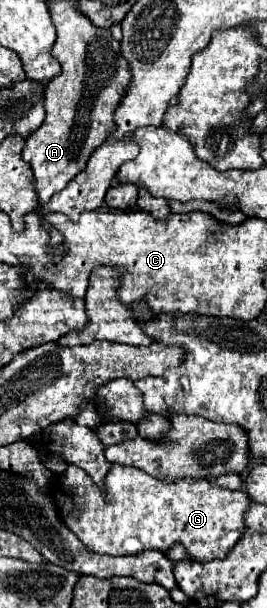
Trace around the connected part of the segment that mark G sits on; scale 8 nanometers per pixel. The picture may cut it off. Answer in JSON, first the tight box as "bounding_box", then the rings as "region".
{"bounding_box":[49,463,251,561],"region":[[[113,463],[107,477],[105,489],[101,489],[83,469],[77,465],[67,465],[67,469],[53,477],[49,483],[49,493],[53,503],[65,521],[65,525],[89,547],[93,553],[107,555],[137,555],[147,549],[169,551],[175,543],[181,543],[191,559],[195,561],[213,561],[225,559],[227,553],[237,544],[243,535],[245,513],[251,505],[251,499],[243,491],[223,489],[207,479],[155,479],[137,467],[125,467]]]}

